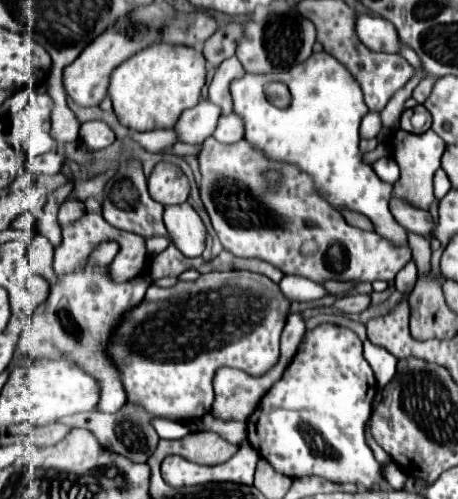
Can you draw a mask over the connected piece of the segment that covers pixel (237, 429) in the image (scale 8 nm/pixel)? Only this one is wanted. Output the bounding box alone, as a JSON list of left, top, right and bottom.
[189,415,247,445]

